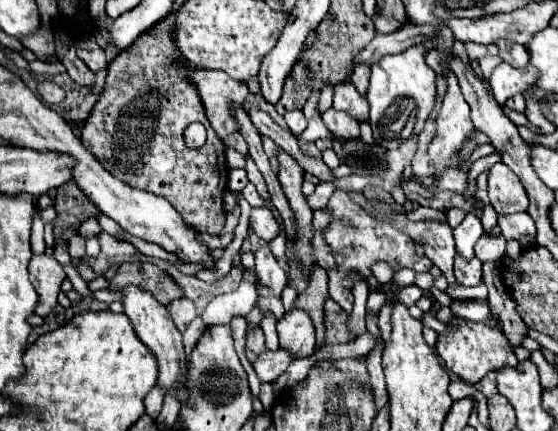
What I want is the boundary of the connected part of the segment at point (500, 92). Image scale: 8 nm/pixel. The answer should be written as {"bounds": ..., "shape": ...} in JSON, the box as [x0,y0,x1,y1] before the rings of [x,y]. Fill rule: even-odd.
{"bounds":[490,63,538,107],"shape":[[[500,63],[490,77],[490,87],[496,103],[504,107],[506,101],[516,93],[524,93],[526,89],[534,87],[534,77],[538,77],[538,73],[534,73],[532,65],[528,65],[526,69],[514,69],[512,65]]]}

